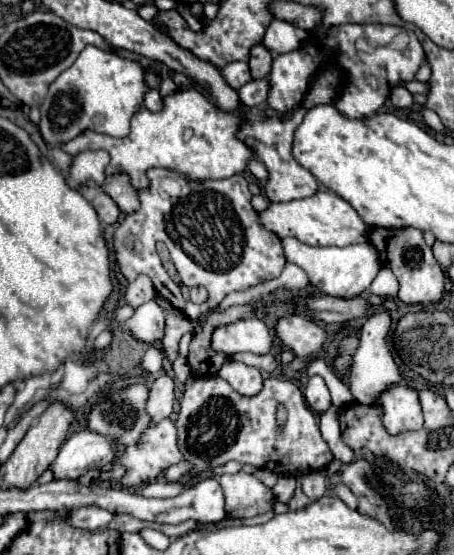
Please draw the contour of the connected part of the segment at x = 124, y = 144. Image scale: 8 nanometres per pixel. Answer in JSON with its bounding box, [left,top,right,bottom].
[61,89,255,189]

